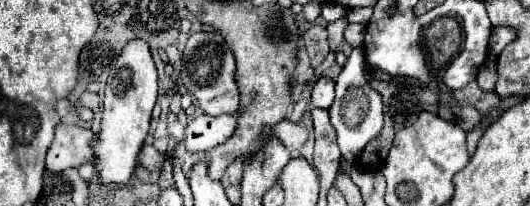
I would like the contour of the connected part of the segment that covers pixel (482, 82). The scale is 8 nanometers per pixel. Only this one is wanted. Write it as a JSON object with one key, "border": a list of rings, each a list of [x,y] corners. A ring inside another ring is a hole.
{"border":[[[487,60],[487,64],[483,64],[483,68],[479,68],[479,72],[477,72],[477,84],[479,84],[479,88],[491,92],[495,88],[495,82],[497,82],[495,62]]]}

